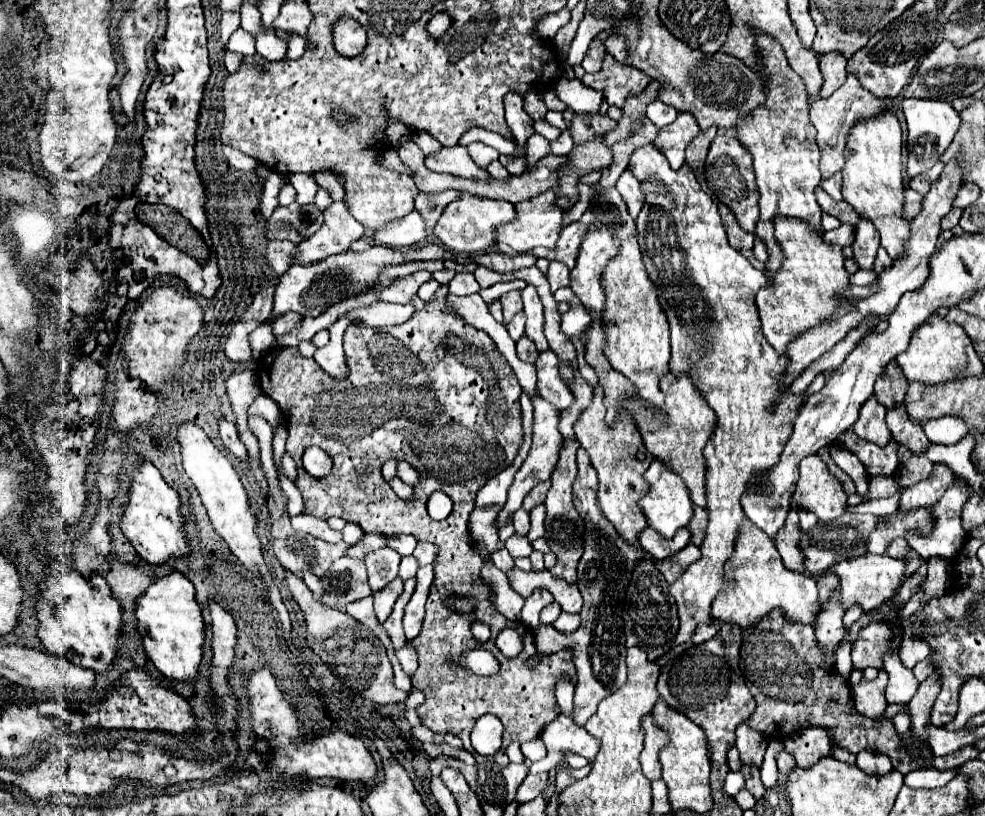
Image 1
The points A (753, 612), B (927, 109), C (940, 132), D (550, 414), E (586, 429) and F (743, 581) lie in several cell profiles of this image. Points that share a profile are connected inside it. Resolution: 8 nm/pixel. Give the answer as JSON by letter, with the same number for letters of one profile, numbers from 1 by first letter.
{"A":1,"B":2,"C":2,"D":3,"E":4,"F":1}

